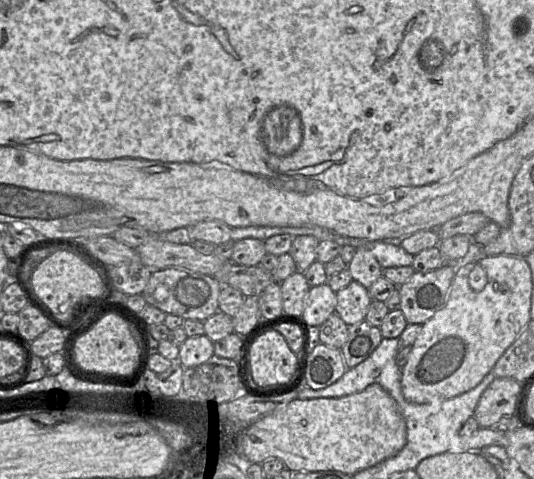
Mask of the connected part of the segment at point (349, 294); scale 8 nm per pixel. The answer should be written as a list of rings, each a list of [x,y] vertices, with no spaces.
[[[352,280],[347,287],[336,292],[335,312],[347,325],[353,325],[365,320],[371,301],[368,289]]]

